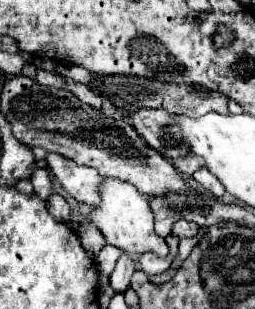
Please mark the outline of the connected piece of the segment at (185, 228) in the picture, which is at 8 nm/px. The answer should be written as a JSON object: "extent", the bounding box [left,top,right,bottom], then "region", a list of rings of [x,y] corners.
{"extent":[172,219,200,237],"region":[[[180,219],[180,221],[176,221],[176,223],[174,223],[172,233],[174,233],[174,235],[178,235],[178,237],[194,237],[194,235],[198,233],[198,229],[200,229],[200,227],[198,227],[196,223]]]}

